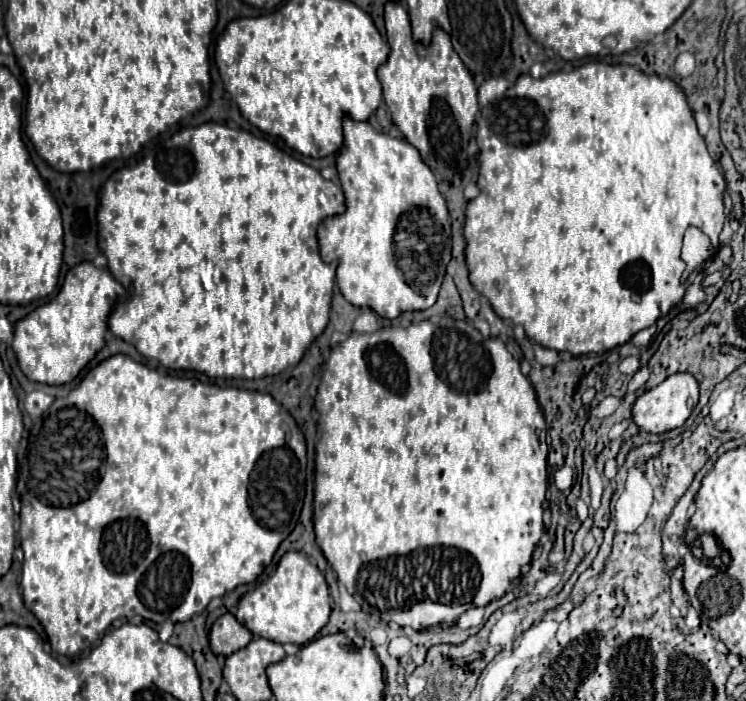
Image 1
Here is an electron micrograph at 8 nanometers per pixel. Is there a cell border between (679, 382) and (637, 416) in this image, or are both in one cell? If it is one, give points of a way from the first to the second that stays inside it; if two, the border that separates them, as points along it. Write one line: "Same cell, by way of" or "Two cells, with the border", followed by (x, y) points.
Same cell, by way of (666, 391), (654, 419)

